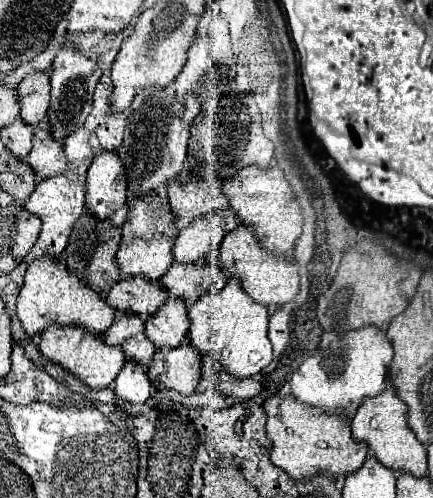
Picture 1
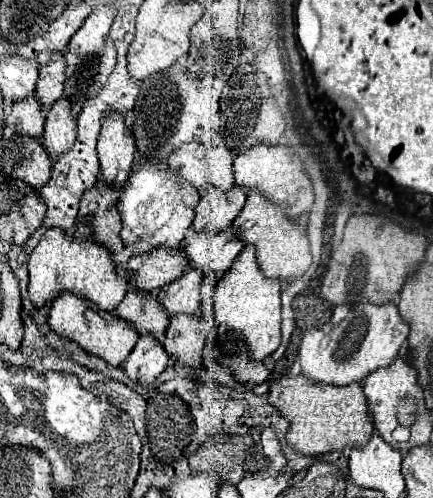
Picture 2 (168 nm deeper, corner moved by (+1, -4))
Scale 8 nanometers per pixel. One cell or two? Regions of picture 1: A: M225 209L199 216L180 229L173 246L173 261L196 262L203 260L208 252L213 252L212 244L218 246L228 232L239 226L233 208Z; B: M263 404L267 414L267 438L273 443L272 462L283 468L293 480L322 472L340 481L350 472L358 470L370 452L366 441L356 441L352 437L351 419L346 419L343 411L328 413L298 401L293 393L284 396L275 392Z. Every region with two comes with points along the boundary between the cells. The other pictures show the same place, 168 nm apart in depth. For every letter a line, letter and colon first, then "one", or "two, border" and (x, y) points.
A: one
B: one

